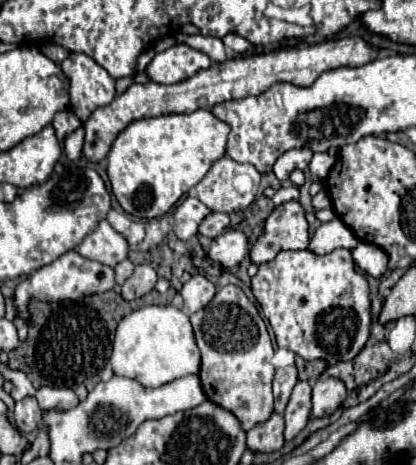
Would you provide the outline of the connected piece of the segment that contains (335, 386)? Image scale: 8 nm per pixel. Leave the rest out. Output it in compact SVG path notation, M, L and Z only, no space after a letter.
M336 377L318 379L312 389L312 417L332 415L346 399L346 387Z

